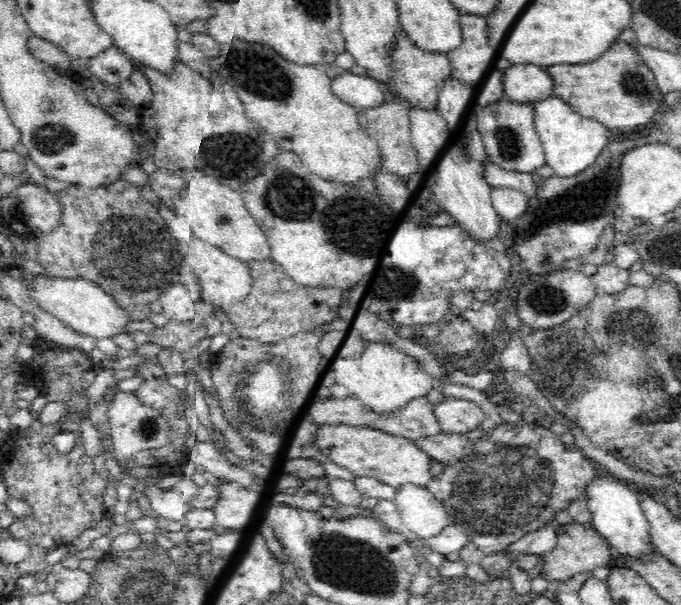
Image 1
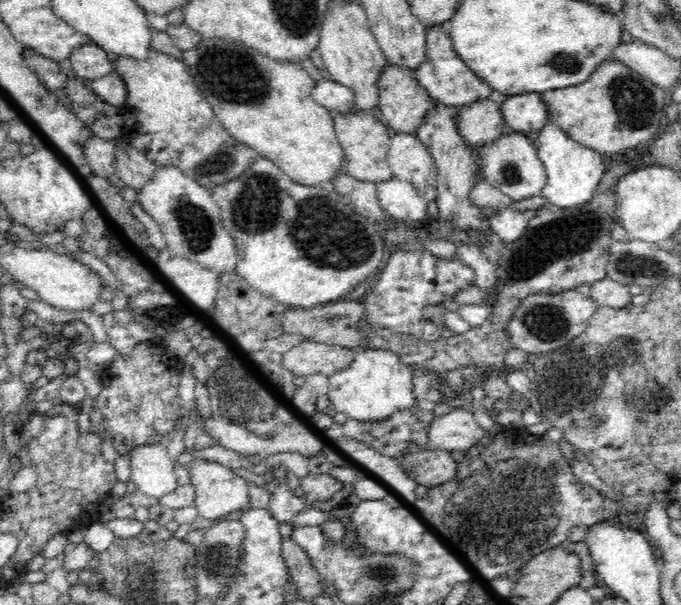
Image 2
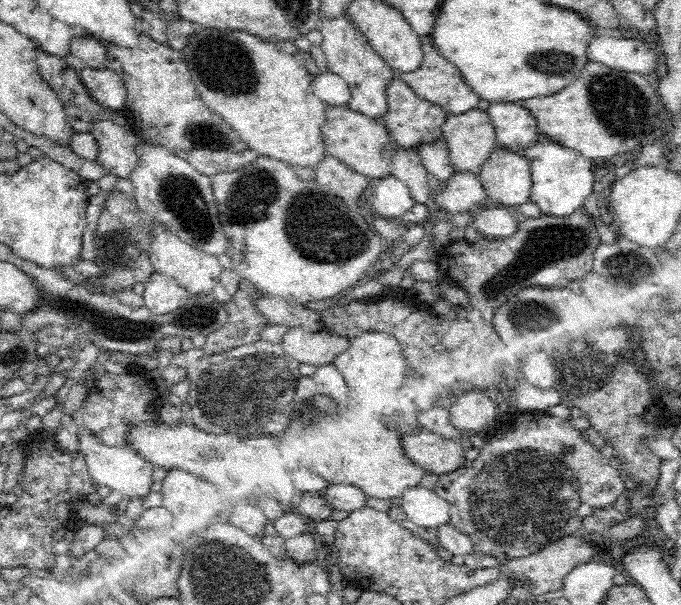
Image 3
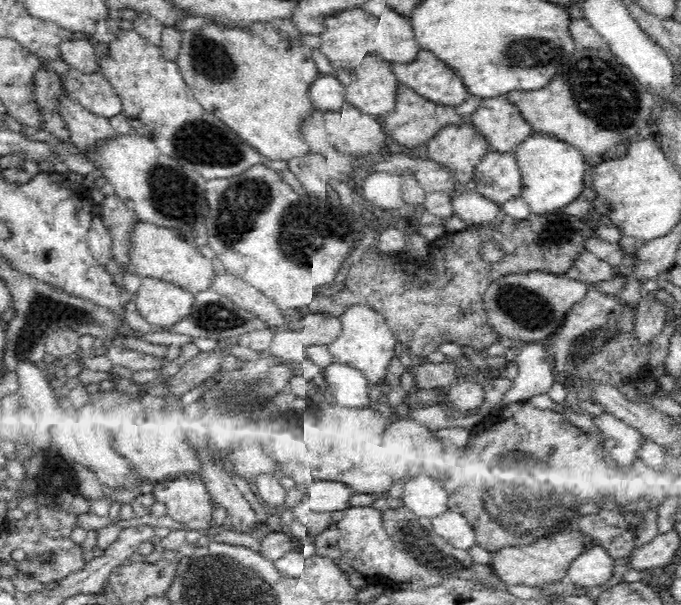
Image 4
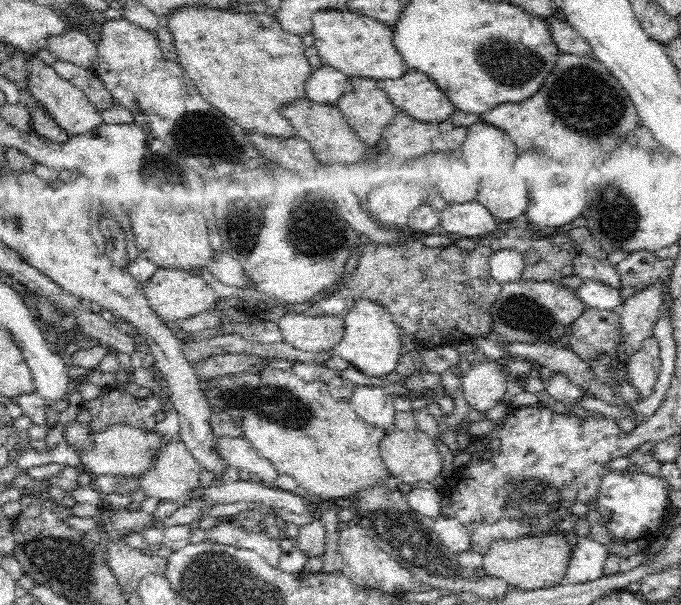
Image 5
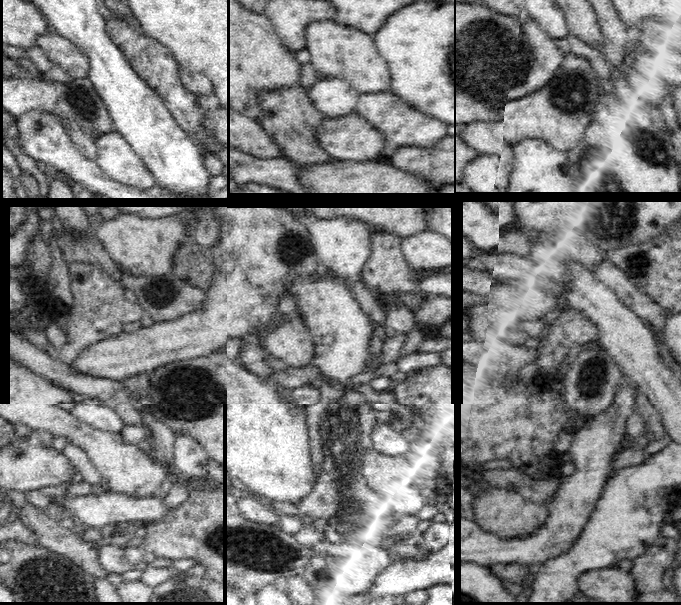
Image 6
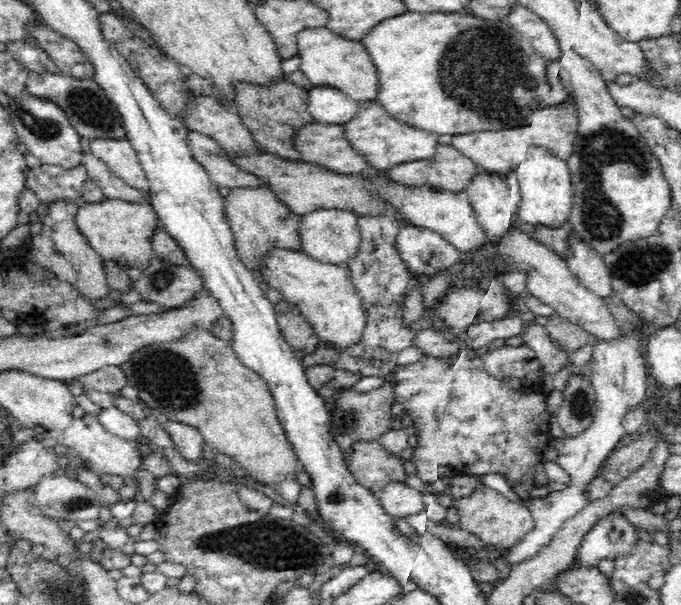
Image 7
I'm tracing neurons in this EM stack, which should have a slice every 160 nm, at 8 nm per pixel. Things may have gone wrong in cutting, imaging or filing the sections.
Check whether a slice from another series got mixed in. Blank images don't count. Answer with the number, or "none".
none

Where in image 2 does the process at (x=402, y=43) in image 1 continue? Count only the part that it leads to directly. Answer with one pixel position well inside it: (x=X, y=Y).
(x=405, y=107)

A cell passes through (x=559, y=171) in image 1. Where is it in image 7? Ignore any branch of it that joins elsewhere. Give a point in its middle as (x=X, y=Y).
(x=545, y=181)

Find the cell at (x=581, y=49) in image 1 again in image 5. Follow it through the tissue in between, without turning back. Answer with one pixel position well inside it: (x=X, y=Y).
(x=465, y=45)

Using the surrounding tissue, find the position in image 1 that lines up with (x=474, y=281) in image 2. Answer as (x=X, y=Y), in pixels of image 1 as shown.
(x=470, y=260)

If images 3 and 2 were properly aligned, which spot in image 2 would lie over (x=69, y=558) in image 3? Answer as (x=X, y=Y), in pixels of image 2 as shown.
(x=79, y=549)

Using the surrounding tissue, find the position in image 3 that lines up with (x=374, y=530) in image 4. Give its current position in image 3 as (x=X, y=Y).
(x=372, y=535)

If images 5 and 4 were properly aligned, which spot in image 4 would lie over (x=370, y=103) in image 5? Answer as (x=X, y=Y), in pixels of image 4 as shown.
(x=373, y=94)

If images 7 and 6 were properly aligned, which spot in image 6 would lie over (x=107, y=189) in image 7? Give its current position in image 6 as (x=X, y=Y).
(x=108, y=191)

